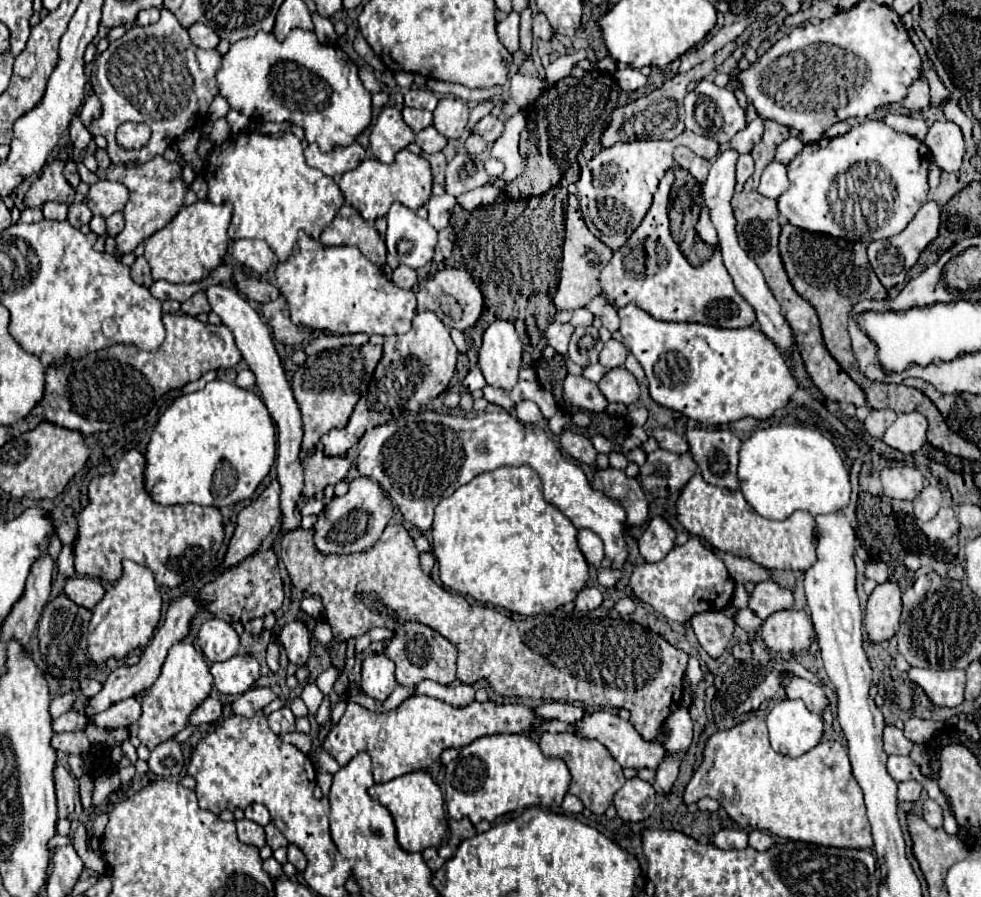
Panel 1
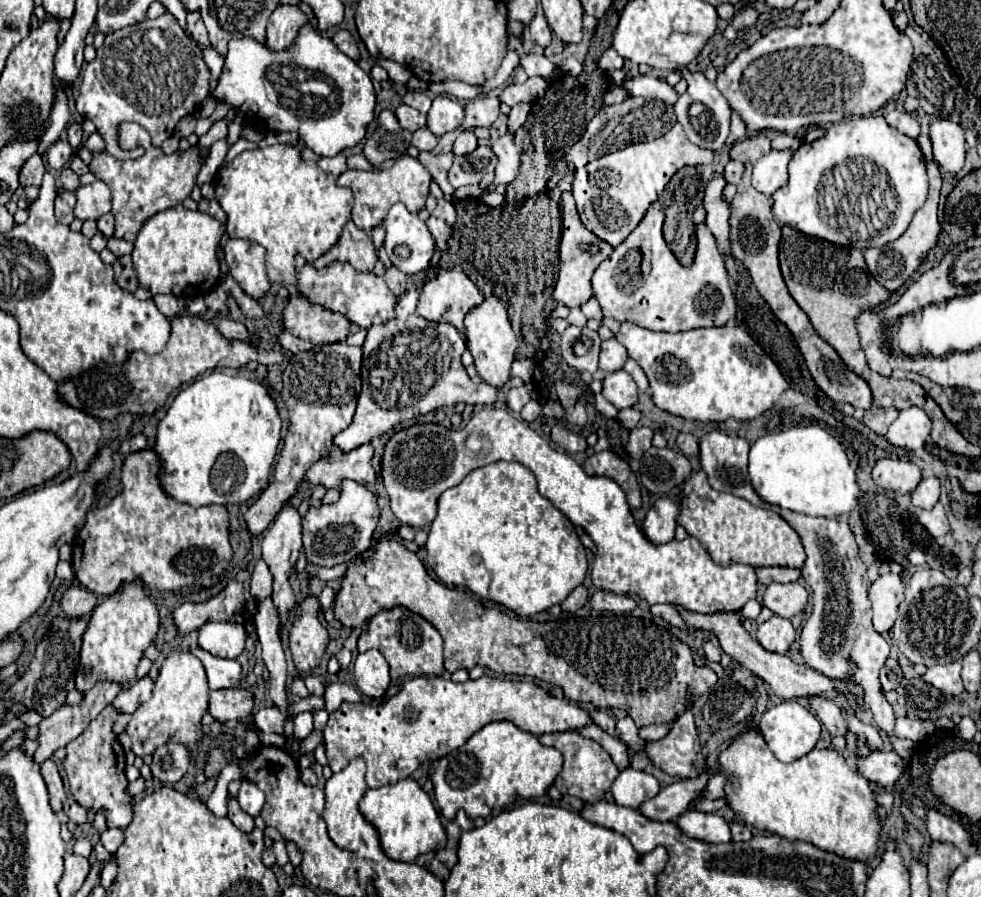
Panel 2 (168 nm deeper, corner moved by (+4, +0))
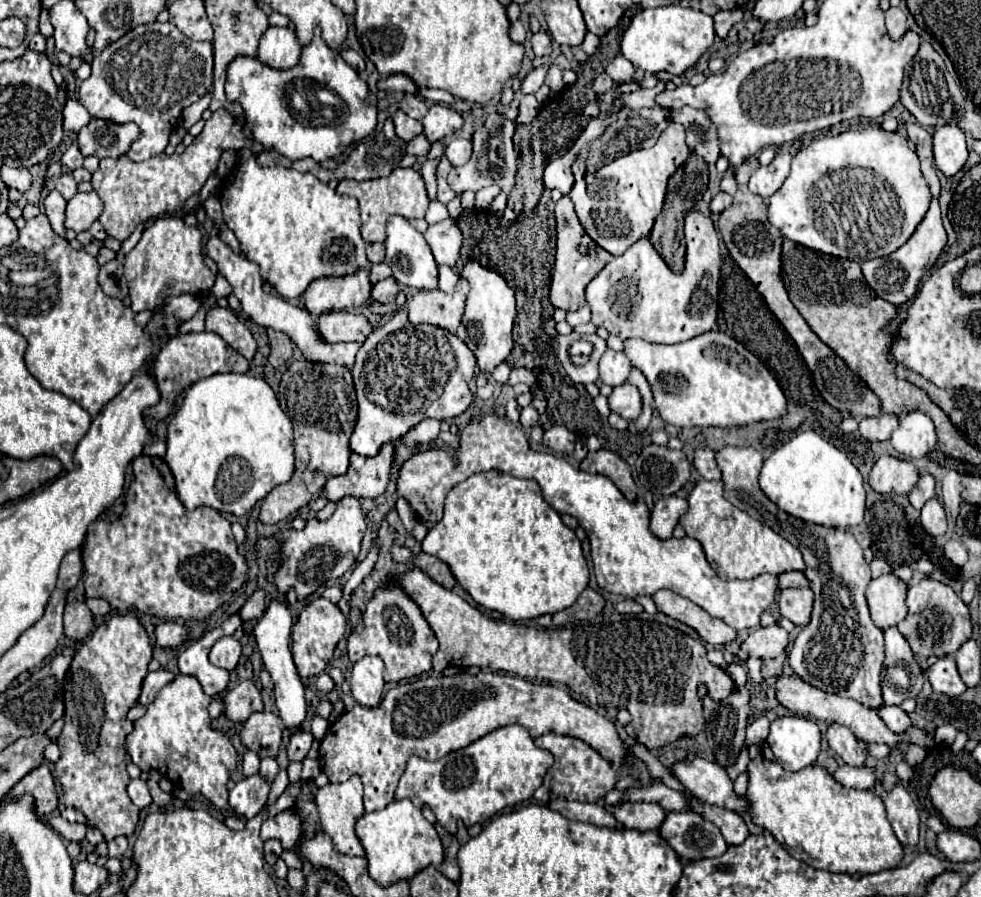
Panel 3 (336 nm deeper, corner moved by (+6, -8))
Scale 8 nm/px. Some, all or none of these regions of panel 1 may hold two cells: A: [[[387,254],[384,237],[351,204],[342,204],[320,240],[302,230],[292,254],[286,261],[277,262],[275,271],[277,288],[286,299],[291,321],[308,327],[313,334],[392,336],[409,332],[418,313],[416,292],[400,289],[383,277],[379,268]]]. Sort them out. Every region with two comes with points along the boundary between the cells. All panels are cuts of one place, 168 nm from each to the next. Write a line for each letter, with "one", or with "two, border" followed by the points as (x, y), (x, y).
A: two, border (320, 239), (325, 245), (352, 244), (380, 267)

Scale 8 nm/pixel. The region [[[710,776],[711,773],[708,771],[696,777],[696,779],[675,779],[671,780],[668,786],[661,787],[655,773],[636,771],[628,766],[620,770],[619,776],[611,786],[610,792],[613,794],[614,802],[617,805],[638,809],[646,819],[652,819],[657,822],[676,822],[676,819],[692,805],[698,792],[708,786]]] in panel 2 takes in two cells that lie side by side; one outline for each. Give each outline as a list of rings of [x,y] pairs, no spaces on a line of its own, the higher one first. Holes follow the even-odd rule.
[[[632,767],[620,770],[610,792],[614,802],[622,807],[638,809],[647,799],[653,799],[661,790],[660,782],[655,773],[636,771]]]
[[[710,771],[696,779],[671,780],[668,786],[662,787],[653,799],[647,799],[639,805],[638,811],[657,822],[676,822],[694,802],[698,792],[708,786]]]

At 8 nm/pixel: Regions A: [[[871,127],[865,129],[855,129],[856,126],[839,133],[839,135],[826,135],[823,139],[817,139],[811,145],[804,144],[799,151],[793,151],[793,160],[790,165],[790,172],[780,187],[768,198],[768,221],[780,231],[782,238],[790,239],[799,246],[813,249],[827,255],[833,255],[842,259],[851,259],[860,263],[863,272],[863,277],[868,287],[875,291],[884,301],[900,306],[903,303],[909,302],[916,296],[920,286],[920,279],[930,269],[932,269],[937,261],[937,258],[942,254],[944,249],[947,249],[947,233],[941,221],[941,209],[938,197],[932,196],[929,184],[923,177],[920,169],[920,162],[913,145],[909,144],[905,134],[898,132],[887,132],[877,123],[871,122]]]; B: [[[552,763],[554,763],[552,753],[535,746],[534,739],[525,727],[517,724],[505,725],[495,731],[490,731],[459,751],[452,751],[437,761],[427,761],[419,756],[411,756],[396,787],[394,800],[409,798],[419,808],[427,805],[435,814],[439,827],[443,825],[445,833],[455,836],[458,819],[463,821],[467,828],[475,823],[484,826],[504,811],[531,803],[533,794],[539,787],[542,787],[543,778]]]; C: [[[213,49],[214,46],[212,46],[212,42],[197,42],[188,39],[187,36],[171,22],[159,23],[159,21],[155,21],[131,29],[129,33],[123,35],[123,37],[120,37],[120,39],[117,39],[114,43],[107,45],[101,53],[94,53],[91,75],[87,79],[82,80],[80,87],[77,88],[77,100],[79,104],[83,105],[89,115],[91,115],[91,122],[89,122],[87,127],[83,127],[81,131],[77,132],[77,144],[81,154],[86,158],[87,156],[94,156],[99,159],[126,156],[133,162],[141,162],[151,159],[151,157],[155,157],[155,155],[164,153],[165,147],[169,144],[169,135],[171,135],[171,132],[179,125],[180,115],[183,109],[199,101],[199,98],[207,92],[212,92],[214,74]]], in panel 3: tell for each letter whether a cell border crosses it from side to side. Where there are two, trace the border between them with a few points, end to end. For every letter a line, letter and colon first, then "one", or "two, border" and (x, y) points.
A: two, border (932, 196), (926, 212), (901, 246), (888, 254), (868, 258), (860, 264)
B: one
C: two, border (91, 118), (115, 123), (132, 122), (136, 126), (140, 134), (126, 149), (126, 155)

